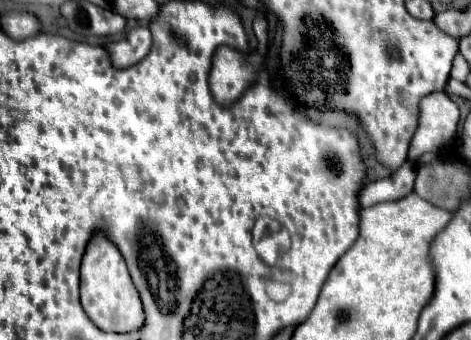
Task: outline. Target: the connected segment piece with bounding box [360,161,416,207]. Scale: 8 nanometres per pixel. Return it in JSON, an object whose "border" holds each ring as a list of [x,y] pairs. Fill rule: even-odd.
{"border":[[[406,161],[398,171],[394,171],[390,177],[386,179],[378,179],[368,183],[362,189],[360,195],[360,205],[362,207],[370,207],[376,205],[380,201],[396,201],[400,197],[406,197],[412,187],[414,187],[414,179],[416,179],[416,169],[414,163]]]}

